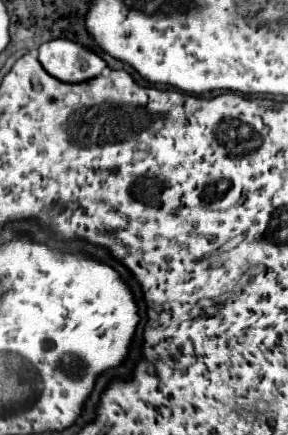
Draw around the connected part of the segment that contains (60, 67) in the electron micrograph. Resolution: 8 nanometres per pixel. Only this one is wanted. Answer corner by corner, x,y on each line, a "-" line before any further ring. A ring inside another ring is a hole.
53,39
39,47
43,69
63,83
83,83
103,73
107,63
91,49
67,39

